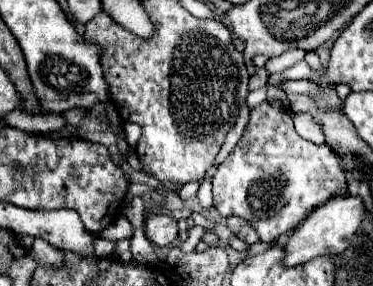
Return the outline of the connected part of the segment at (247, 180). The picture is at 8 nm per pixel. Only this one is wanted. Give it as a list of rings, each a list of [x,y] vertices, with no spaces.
[[[261,102],[251,108],[249,122],[235,150],[227,156],[227,160],[217,168],[213,176],[213,206],[221,216],[239,216],[245,218],[259,234],[259,238],[267,244],[279,240],[281,234],[293,232],[315,206],[321,206],[329,198],[343,194],[347,190],[345,170],[337,158],[337,154],[327,144],[313,144],[303,140],[293,128],[293,114],[287,108],[275,108],[269,102]]]

